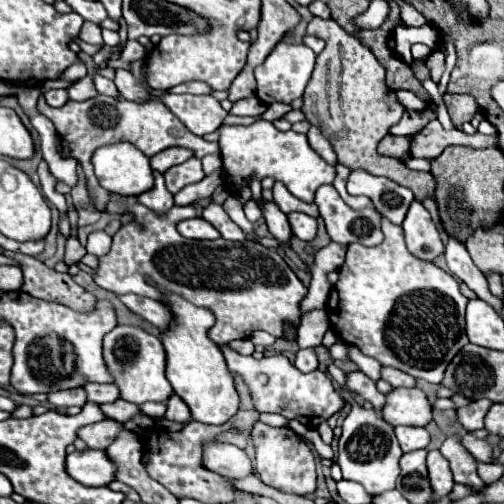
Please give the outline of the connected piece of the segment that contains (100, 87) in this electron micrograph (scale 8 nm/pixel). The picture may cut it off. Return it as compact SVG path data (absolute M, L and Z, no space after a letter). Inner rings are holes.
M100 74L94 76L94 86L96 86L96 90L98 90L100 94L106 94L106 96L116 96L116 94L118 94L116 84L114 84L112 80L100 76Z

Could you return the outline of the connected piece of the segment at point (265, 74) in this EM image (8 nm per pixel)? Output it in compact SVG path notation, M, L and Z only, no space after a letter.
M278 42L276 48L270 52L270 56L264 60L264 64L260 64L254 70L258 88L256 88L256 96L264 102L264 104L272 104L272 102L284 102L290 104L296 98L302 98L304 88L312 76L314 70L314 62L316 62L316 54L302 44L290 44L290 42Z

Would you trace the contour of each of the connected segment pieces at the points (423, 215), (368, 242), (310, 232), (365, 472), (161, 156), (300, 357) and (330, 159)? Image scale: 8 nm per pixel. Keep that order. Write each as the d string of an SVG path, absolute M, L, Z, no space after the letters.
M412 202L402 228L406 234L406 246L414 256L422 260L434 260L438 254L444 252L440 234L430 218L430 212L420 202Z
M324 184L316 190L316 204L320 210L320 216L326 222L326 232L332 238L332 242L338 244L364 244L364 246L376 246L382 242L382 230L380 230L380 216L366 208L366 210L352 210L336 192L332 184Z
M292 212L292 214L288 214L288 220L290 220L294 236L298 236L300 240L308 242L316 236L316 218L300 214L300 212Z
M358 404L352 406L350 414L342 424L342 436L338 440L338 458L336 462L342 468L344 480L354 480L364 486L372 496L394 490L398 478L398 460L402 456L400 444L394 436L394 428L380 416L378 410L366 410Z
M164 148L162 152L158 152L156 156L150 158L150 164L152 164L154 170L166 172L168 168L182 164L192 156L194 156L194 152L190 152L190 148Z
M306 348L306 350L298 350L296 352L294 364L296 364L296 368L300 372L314 372L318 368L318 358L316 358L312 348Z
M310 126L310 130L308 130L308 140L310 140L310 144L312 144L312 150L314 150L314 152L318 152L318 154L328 162L328 164L336 166L336 154L334 154L334 150L332 150L330 142L320 134L320 130L318 130L318 128Z

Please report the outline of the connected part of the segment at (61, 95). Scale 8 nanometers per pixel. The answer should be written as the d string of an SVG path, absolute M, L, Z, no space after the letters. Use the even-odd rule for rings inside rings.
M48 90L48 92L44 92L44 98L50 106L56 106L56 108L64 106L68 102L68 94L64 90Z

